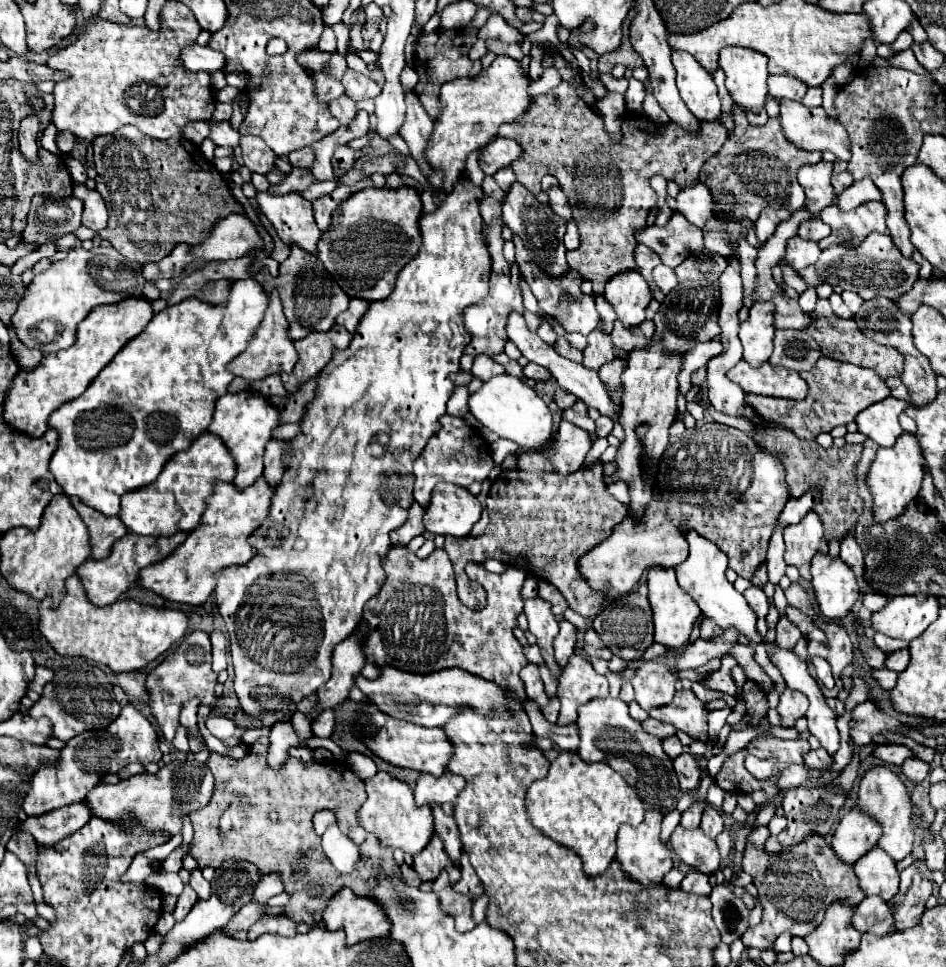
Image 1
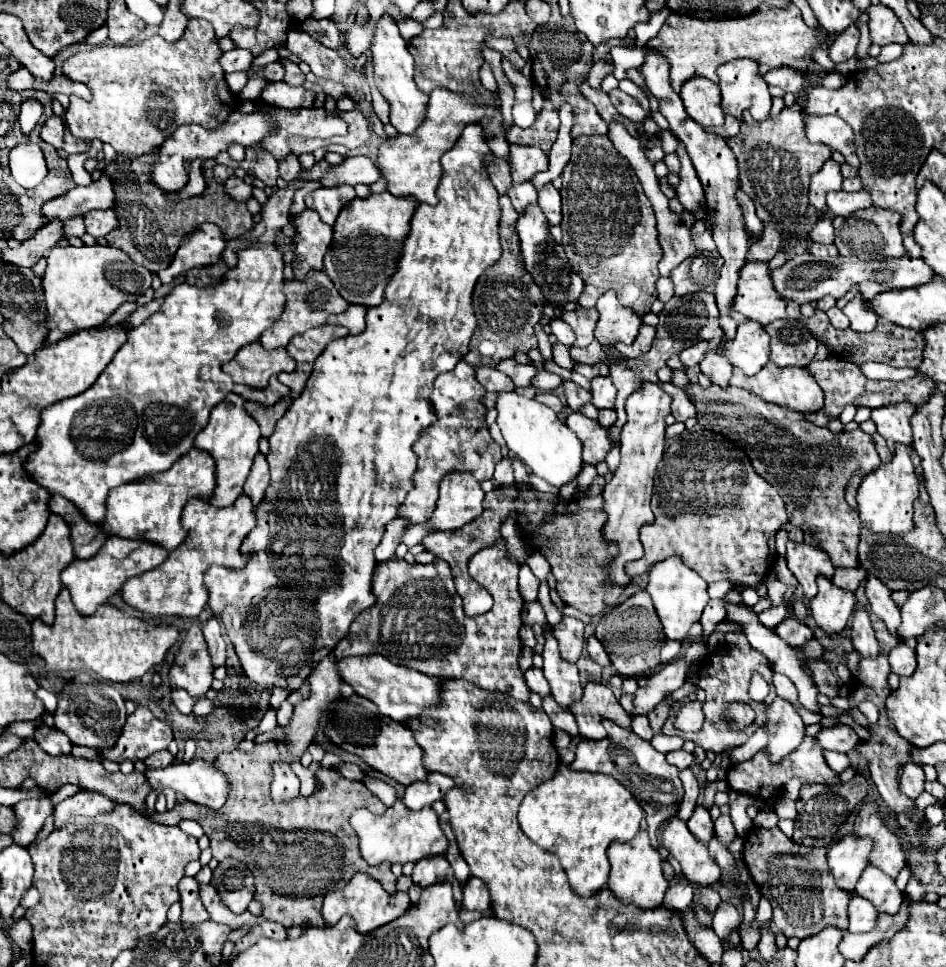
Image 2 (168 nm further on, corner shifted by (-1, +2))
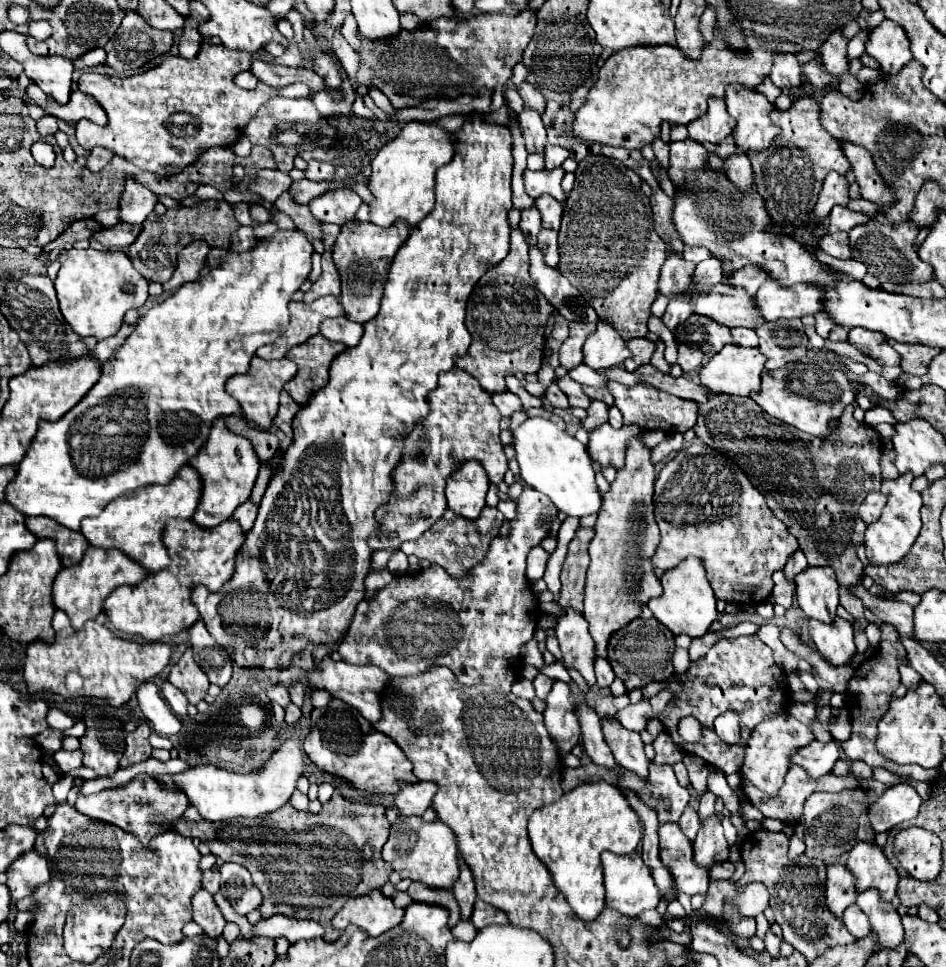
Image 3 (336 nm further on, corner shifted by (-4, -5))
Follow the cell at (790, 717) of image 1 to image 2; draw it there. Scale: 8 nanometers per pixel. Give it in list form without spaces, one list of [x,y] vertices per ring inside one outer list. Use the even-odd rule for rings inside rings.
[[[776,696],[768,708],[768,718],[764,724],[770,742],[766,746],[768,758],[772,762],[780,762],[786,754],[790,754],[804,738],[804,722],[794,708],[792,702]]]

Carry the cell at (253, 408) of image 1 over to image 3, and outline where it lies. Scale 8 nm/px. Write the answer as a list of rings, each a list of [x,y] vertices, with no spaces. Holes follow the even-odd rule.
[[[221,417],[215,419],[207,443],[203,445],[199,455],[195,455],[195,459],[191,459],[189,465],[197,471],[197,475],[201,475],[201,483],[203,483],[201,503],[197,505],[195,515],[191,517],[191,519],[195,519],[195,523],[199,527],[215,527],[215,525],[231,519],[233,511],[249,499],[257,473],[259,473],[259,459],[257,459],[251,443],[243,437],[233,435],[225,427]]]

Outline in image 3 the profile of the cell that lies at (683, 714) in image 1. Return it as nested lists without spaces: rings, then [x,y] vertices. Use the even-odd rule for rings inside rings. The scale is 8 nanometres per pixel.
[[[757,635],[717,641],[707,651],[705,657],[691,661],[691,667],[685,673],[673,673],[673,679],[681,681],[681,689],[673,691],[675,707],[669,713],[661,713],[659,721],[667,721],[673,725],[673,731],[669,731],[669,735],[675,745],[679,745],[685,753],[705,759],[707,765],[721,769],[725,775],[739,771],[743,763],[743,749],[745,749],[743,743],[747,743],[755,725],[759,725],[759,721],[765,717],[773,717],[779,711],[785,711],[785,687],[783,687],[785,673],[781,667],[775,665],[771,649],[763,641],[759,641]],[[749,673],[757,673],[757,677],[751,677]],[[725,711],[735,711],[739,715],[739,725],[743,731],[741,731],[741,741],[737,747],[723,743],[713,729],[713,719]],[[689,715],[701,723],[703,745],[685,743],[677,733],[677,723]]]

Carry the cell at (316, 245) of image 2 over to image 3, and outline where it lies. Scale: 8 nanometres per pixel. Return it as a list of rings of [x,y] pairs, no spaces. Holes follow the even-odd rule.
[[[325,245],[325,255],[323,255],[323,273],[321,277],[311,285],[311,289],[303,295],[303,301],[305,303],[311,303],[323,295],[335,295],[339,297],[341,295],[341,279],[339,279],[339,273],[335,269],[335,263],[331,259],[331,251],[333,251],[333,245]]]

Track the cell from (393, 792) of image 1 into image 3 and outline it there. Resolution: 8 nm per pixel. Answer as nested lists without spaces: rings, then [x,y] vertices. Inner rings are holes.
[[[399,817],[391,825],[389,841],[383,845],[383,861],[391,863],[401,879],[411,879],[427,883],[427,887],[447,887],[451,889],[459,877],[459,847],[453,831],[441,823],[427,823],[421,817]]]

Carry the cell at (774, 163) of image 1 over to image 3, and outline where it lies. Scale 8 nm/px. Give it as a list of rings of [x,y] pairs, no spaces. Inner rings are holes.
[[[809,97],[797,99],[787,111],[773,109],[771,117],[775,125],[781,127],[781,135],[773,140],[773,147],[761,153],[749,153],[755,171],[755,189],[763,195],[769,215],[773,215],[773,223],[785,229],[789,237],[811,253],[817,251],[821,239],[821,227],[819,219],[813,215],[813,207],[823,187],[823,179],[829,171],[837,171],[839,175],[851,171],[841,143],[819,123],[819,111],[819,103]]]

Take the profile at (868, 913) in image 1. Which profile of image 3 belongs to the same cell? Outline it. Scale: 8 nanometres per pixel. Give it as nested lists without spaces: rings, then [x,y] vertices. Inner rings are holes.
[[[857,905],[847,907],[847,911],[843,913],[843,923],[845,923],[847,931],[849,931],[855,939],[861,939],[861,937],[869,935],[869,931],[871,931],[871,925],[869,925],[867,915],[863,915],[863,911],[861,911]]]

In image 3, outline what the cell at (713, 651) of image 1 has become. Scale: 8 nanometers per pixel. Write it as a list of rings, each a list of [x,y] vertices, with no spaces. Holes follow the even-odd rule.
[[[639,701],[637,705],[627,705],[625,709],[621,709],[621,711],[617,711],[613,717],[625,727],[625,729],[629,729],[629,731],[635,731],[635,733],[639,733],[639,731],[643,731],[645,729],[645,725],[647,725],[647,713],[651,713],[653,709],[651,709],[651,703],[649,701]]]

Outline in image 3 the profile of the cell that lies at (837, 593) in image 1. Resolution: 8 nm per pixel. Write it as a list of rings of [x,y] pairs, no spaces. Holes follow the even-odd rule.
[[[837,617],[835,623],[821,623],[811,619],[809,635],[813,637],[821,657],[833,665],[847,665],[857,651],[853,643],[853,625],[841,617]]]

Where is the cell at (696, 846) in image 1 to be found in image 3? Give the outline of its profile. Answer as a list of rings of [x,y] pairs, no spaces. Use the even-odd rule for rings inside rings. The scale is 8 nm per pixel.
[[[677,823],[659,825],[659,857],[669,869],[679,893],[689,897],[705,895],[709,877],[707,871],[693,861],[693,845],[681,833]]]

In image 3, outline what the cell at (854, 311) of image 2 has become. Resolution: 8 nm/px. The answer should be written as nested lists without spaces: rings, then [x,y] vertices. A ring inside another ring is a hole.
[[[857,327],[857,329],[851,329],[849,341],[851,341],[853,345],[865,347],[865,349],[869,351],[869,357],[883,367],[881,375],[883,375],[887,381],[897,381],[897,377],[903,373],[895,349],[887,345],[887,341],[885,341],[883,335],[875,333],[875,331],[865,331],[865,329]]]

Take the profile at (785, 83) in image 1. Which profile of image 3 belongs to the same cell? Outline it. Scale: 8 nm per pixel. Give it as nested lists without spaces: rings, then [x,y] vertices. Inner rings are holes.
[[[775,55],[769,77],[779,89],[795,89],[801,85],[803,67],[795,55]]]

